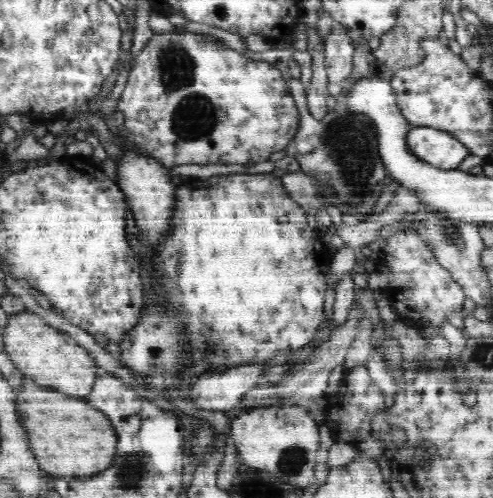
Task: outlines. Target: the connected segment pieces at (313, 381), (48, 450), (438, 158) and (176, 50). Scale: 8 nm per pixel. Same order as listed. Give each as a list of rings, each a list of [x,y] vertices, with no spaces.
[[[354,302],[348,312],[345,323],[341,327],[333,329],[330,338],[314,350],[314,353],[310,356],[310,362],[294,364],[290,372],[280,380],[280,382],[273,384],[258,383],[252,389],[252,392],[248,392],[236,406],[233,406],[226,412],[226,416],[228,416],[229,420],[234,420],[234,418],[236,418],[240,412],[244,412],[244,410],[260,408],[260,406],[266,408],[266,406],[272,406],[272,404],[276,404],[276,402],[300,404],[308,408],[313,399],[325,394],[325,390],[329,387],[328,380],[330,372],[339,364],[344,363],[345,356],[348,354],[348,346],[352,344],[353,340],[356,340],[356,326],[359,325],[362,314],[362,306]]]
[[[36,383],[21,384],[16,407],[18,420],[38,454],[38,466],[54,476],[92,476],[106,470],[116,454],[116,434],[108,418],[88,402],[64,396]]]
[[[412,126],[405,135],[408,151],[417,160],[442,170],[456,166],[471,153],[467,147],[446,131],[428,126]]]
[[[154,34],[148,44],[141,50],[135,58],[135,66],[130,70],[130,75],[126,86],[121,94],[119,107],[122,111],[122,120],[125,122],[126,135],[137,144],[137,147],[145,154],[152,155],[160,159],[166,167],[182,166],[182,164],[243,164],[247,162],[262,162],[269,160],[272,154],[283,151],[292,142],[298,130],[298,117],[300,111],[297,109],[290,88],[285,82],[284,76],[268,64],[268,62],[254,62],[248,60],[232,48],[224,48],[219,40],[206,38],[200,34]]]

